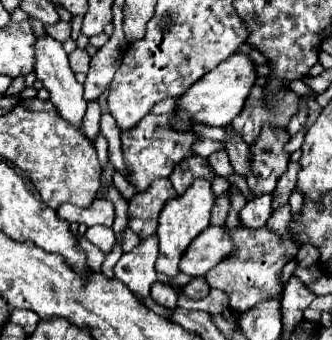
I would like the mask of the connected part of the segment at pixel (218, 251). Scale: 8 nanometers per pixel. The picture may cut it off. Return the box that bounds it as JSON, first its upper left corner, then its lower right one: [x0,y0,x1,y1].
[179,226,233,276]

